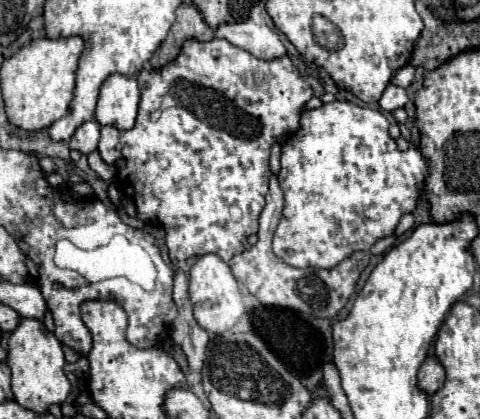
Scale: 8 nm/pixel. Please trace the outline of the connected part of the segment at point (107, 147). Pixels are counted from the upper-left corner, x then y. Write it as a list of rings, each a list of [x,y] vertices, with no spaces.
[[[106,125],[102,127],[102,137],[100,137],[100,145],[98,145],[98,151],[104,159],[104,163],[108,165],[114,165],[120,157],[120,147],[118,147],[118,129],[112,127],[112,125]]]

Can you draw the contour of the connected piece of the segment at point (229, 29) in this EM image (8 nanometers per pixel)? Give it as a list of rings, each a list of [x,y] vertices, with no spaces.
[[[240,21],[240,23],[222,23],[216,29],[218,39],[226,39],[252,55],[260,59],[272,59],[282,57],[286,53],[286,47],[280,41],[280,35],[276,29],[268,25],[256,25],[254,21]]]

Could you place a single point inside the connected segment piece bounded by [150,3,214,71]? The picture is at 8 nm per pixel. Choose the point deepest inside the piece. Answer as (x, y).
(189, 25)

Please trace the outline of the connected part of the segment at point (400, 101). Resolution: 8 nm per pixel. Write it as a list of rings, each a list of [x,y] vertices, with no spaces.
[[[388,85],[388,89],[384,91],[382,99],[380,99],[380,107],[384,111],[394,111],[398,107],[404,107],[406,103],[406,91],[402,87],[394,87],[394,85]]]

